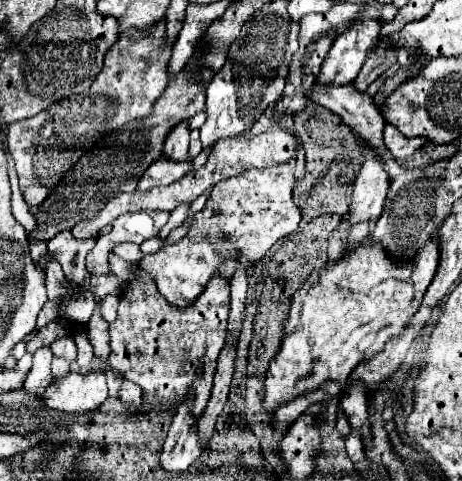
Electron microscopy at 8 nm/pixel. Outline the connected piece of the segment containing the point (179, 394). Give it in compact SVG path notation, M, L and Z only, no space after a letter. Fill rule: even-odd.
M143 270L137 272L133 282L127 282L119 302L117 320L109 324L109 366L123 378L133 380L143 388L143 412L153 410L157 404L167 408L173 406L175 410L175 406L187 396L189 386L195 386L197 390L193 412L199 414L205 410L213 386L217 356L225 344L229 302L229 282L225 282L221 274L211 278L197 302L191 302L183 308L169 306L169 302L161 298L157 282L153 282L153 278L149 278L149 274ZM201 362L205 362L205 376L197 380L195 370Z

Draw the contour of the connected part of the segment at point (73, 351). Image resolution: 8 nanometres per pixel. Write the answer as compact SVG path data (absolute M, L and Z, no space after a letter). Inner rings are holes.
M61 336L61 338L53 340L51 350L53 350L55 356L61 356L61 358L65 358L69 362L73 362L75 356L77 356L77 346L75 346L75 340L71 336Z

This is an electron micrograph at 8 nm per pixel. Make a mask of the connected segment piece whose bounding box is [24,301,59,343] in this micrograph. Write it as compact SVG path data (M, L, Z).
M47 301L41 309L36 324L36 331L24 338L25 343L28 342L35 334L46 324L58 317L58 305L54 302Z

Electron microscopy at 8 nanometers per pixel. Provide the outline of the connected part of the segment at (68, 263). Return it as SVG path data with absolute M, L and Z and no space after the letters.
M64 230L49 240L49 252L61 264L65 278L73 290L89 290L89 274L85 268L85 256L93 250L97 240L75 240L69 230Z

